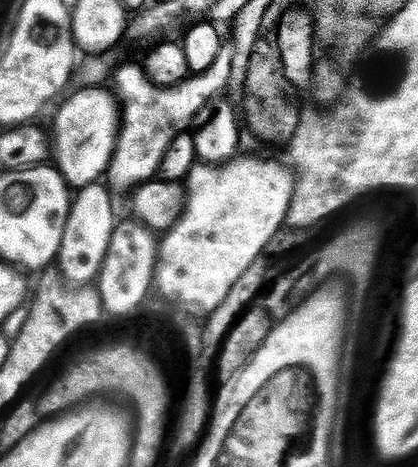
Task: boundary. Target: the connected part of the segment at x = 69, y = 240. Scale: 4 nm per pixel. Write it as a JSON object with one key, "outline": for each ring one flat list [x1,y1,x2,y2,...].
{"outline":[[95,183,83,185,73,194,68,223,64,227,64,239,60,243,56,262,56,269,62,272,61,280,67,286,93,286,104,267,116,228,114,201,110,198,109,191,111,192,105,184]]}

